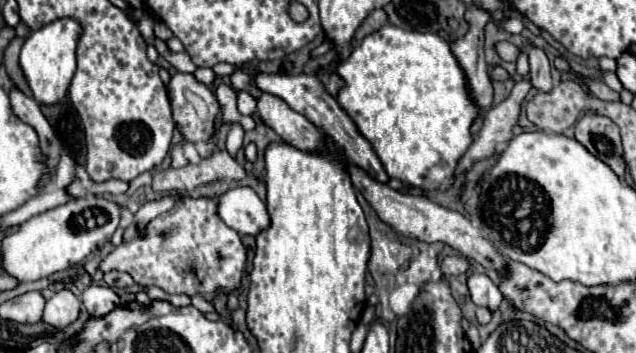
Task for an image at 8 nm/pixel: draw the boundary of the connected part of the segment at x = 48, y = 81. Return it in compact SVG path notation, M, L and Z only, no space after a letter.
M63 17L63 19L43 25L41 29L33 31L25 39L19 63L25 73L25 79L29 81L35 101L45 103L45 105L53 105L53 103L59 103L67 95L69 83L75 73L77 43L79 43L81 33L83 33L83 27L79 25L79 21L75 21L71 17Z

